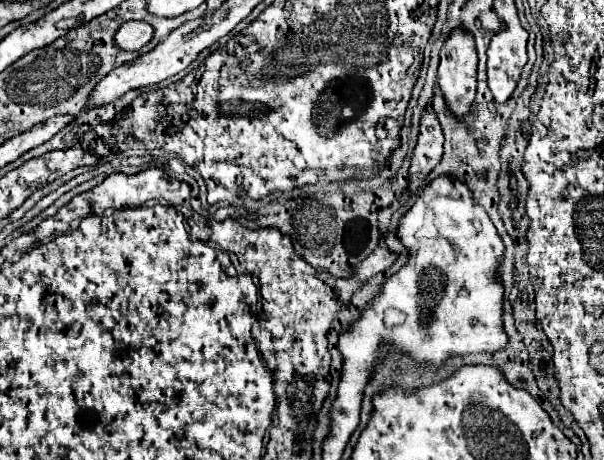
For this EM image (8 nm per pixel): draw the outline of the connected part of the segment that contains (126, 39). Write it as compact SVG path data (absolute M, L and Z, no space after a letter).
M125 22L115 34L115 44L123 50L141 50L153 38L153 32L147 22Z

